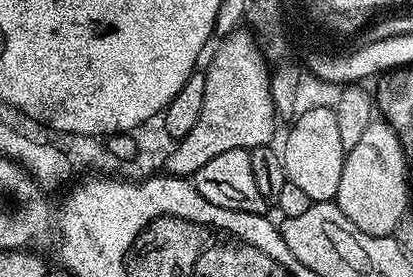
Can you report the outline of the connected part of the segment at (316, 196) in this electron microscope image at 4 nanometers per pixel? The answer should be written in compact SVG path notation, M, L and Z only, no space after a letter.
M314 105L312 110L299 116L288 128L290 128L289 135L285 138L285 150L283 149L286 179L291 184L297 185L303 192L307 192L307 196L313 203L334 201L339 188L339 176L343 176L343 164L347 153L342 141L339 140L335 110L328 105L327 107Z

